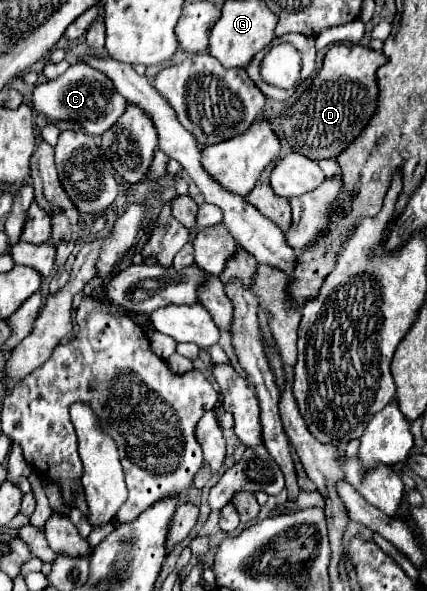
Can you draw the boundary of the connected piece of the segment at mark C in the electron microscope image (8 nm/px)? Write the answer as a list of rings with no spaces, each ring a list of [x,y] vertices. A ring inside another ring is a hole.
[[[76,63],[70,65],[60,77],[36,85],[32,93],[32,107],[50,121],[72,121],[82,125],[82,129],[90,135],[102,135],[124,113],[126,99],[112,87],[112,81],[108,81],[106,75],[86,63]]]

